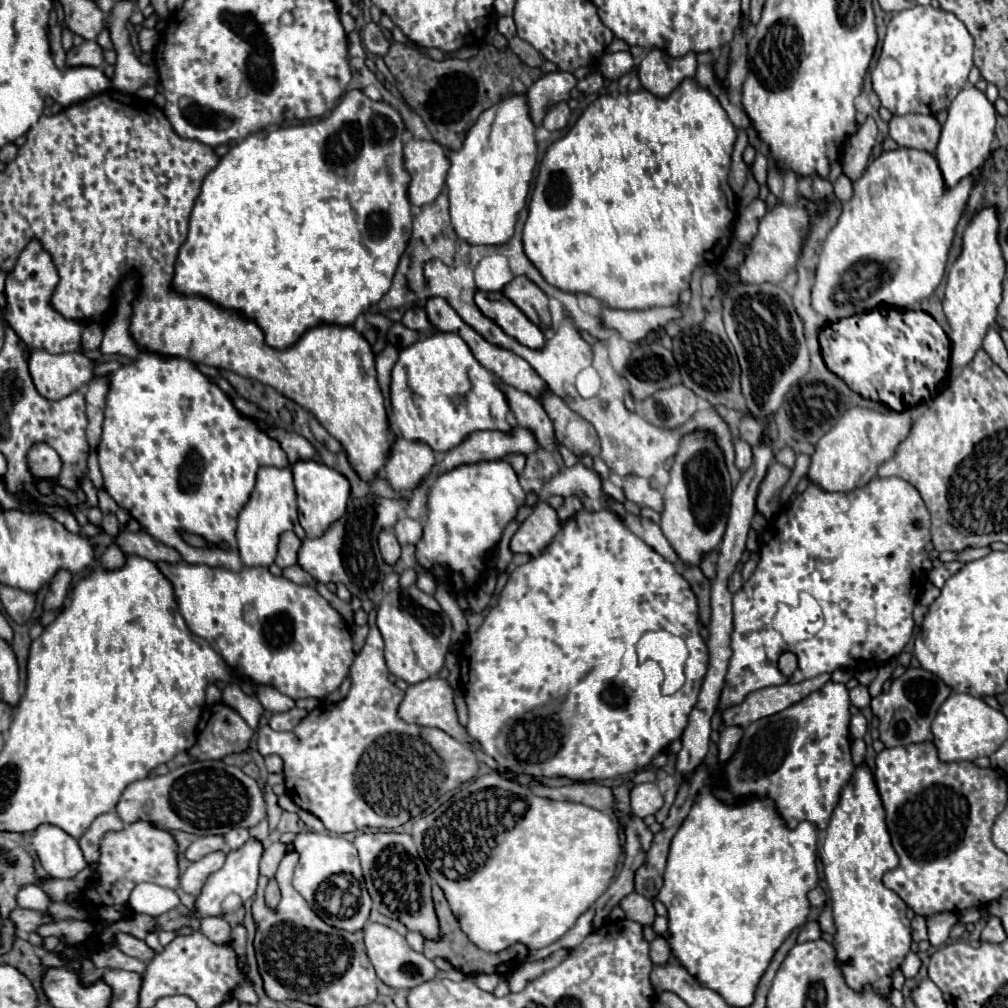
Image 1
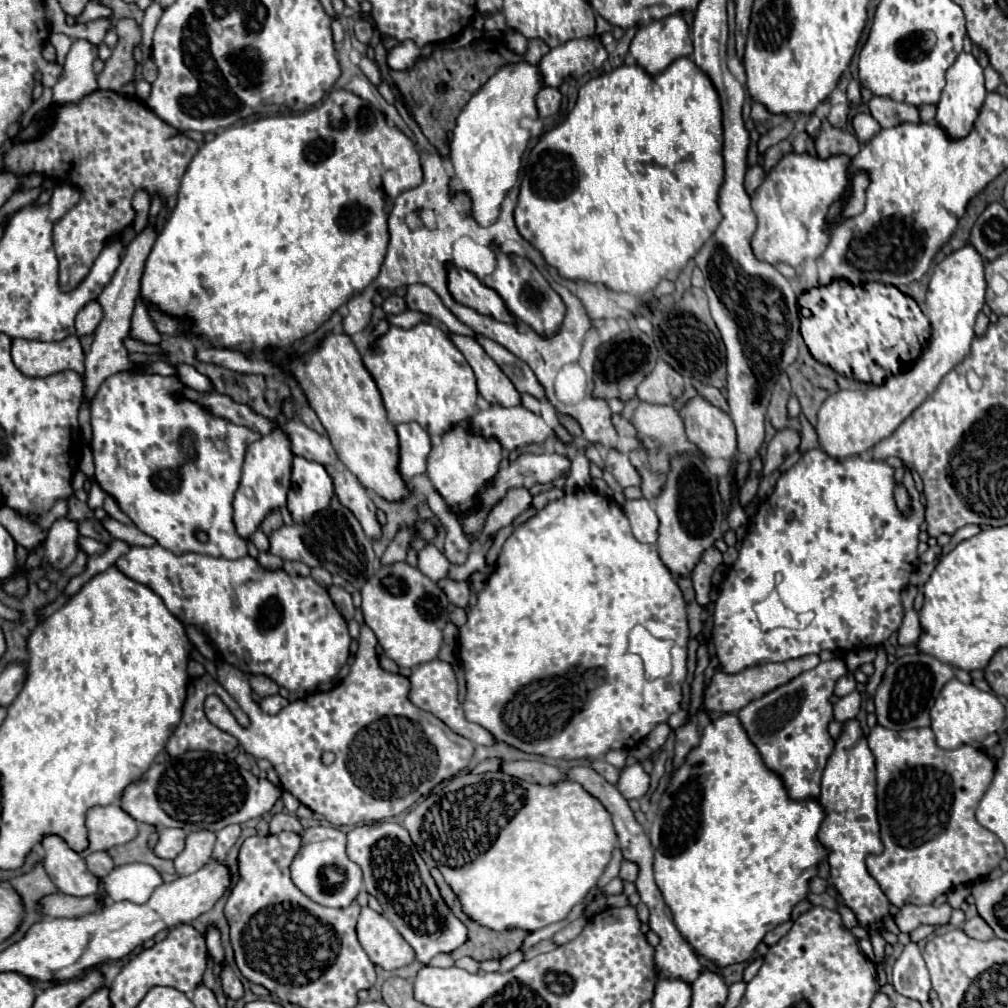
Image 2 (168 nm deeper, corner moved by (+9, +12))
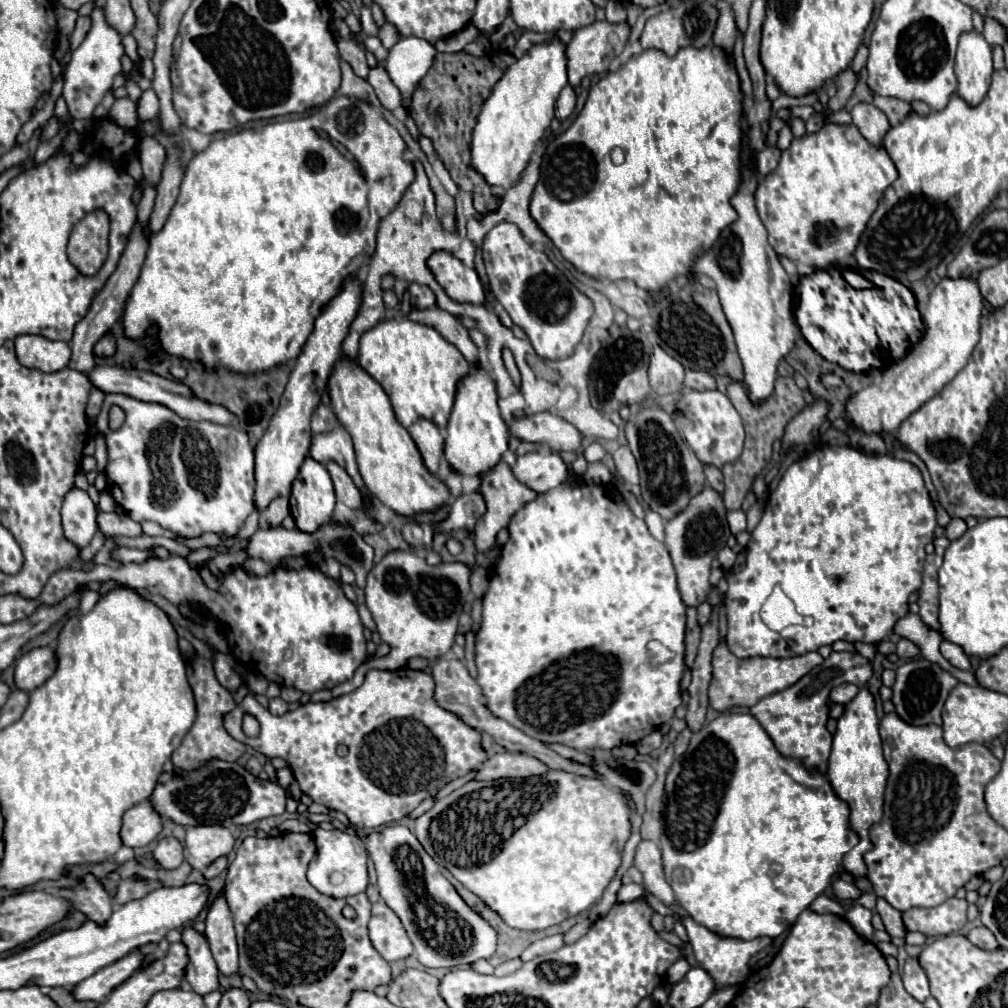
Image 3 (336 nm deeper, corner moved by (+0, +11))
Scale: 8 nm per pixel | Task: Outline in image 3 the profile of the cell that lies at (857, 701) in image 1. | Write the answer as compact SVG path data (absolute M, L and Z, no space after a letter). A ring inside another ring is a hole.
M852 683L838 685L838 687L834 687L832 693L830 693L830 701L846 705L846 703L850 703L850 701L858 695L858 691L860 691L860 687L858 687L858 685L852 685Z

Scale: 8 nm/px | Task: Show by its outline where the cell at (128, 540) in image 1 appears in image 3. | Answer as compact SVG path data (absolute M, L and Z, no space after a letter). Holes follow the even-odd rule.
M100 513L98 527L106 537L114 537L114 535L140 537L142 535L142 527L136 521L132 521L128 515L118 515L118 513Z

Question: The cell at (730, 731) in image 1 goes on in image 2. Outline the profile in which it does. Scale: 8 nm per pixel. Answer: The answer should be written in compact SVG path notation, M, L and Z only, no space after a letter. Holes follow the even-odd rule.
M723 714L717 720L713 720L709 726L705 726L699 746L693 748L685 756L683 764L671 774L669 784L667 784L667 788L665 788L661 800L659 800L659 806L657 806L657 812L655 812L655 822L649 826L649 838L651 838L653 850L655 850L655 882L657 882L659 890L663 892L665 904L673 912L673 922L675 922L677 930L685 936L689 946L695 948L701 956L715 962L717 966L729 966L729 964L735 964L735 962L749 960L753 956L757 944L763 940L763 936L769 930L777 928L779 924L787 922L793 906L797 902L805 900L805 896L809 892L809 880L813 876L817 876L819 862L827 858L829 850L817 838L817 832L819 832L823 818L825 818L825 810L819 804L819 800L815 800L815 798L805 798L805 800L789 798L781 776L771 772L765 766L765 762L761 760L761 754L757 752L755 744L749 740L743 724L739 722L739 718L735 714Z

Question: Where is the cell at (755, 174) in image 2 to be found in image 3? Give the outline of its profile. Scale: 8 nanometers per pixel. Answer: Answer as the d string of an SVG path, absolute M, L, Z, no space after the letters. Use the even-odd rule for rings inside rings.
M766 147L766 149L764 149L764 151L760 151L760 155L756 157L758 173L760 173L762 177L770 175L770 173L776 169L778 161L780 161L780 151L778 151L776 147Z

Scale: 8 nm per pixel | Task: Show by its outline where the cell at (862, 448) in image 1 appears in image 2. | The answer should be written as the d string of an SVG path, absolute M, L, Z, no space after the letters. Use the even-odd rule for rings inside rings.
M963 246L961 250L949 254L943 262L935 266L925 298L925 314L931 324L931 338L927 342L927 348L915 360L915 366L911 370L889 376L881 386L871 384L865 392L839 390L831 394L823 402L819 410L819 422L815 426L823 452L835 458L847 458L863 454L883 438L891 436L893 430L929 394L935 392L941 378L969 354L971 340L975 338L975 316L981 312L985 304L987 284L983 278L983 270L985 262L973 246Z

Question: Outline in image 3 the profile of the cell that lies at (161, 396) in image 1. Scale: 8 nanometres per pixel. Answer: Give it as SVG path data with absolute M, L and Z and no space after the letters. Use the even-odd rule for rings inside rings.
M106 395L96 427L106 437L108 447L108 491L134 521L156 521L182 537L216 533L228 539L242 529L246 517L254 511L254 447L250 445L246 431L208 421L186 421L174 411L168 411L168 407L160 407L160 403L144 403L128 399L128 395ZM110 405L120 405L126 413L124 425L116 431L108 427Z

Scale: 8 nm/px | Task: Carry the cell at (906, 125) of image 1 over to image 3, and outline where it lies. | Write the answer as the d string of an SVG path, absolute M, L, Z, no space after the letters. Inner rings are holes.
M874 95L874 105L876 105L882 113L886 113L886 117L888 117L888 121L890 121L892 127L896 127L896 125L912 111L910 103L904 103L904 101L900 101L900 99L880 97L880 95Z

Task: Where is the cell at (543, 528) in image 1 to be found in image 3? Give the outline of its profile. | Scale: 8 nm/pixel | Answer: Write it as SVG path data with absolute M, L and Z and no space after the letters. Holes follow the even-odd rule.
M500 461L492 471L488 471L488 473L484 475L482 485L480 485L480 491L482 491L484 499L486 499L486 507L488 507L488 509L486 509L484 517L482 517L482 519L476 523L476 527L474 527L474 535L476 535L474 543L476 543L478 553L486 553L486 551L490 551L490 549L496 545L496 535L498 535L498 531L504 529L504 527L508 527L512 515L514 515L516 511L520 511L520 507L524 507L526 503L530 503L532 499L536 499L538 493L532 491L530 487L524 487L524 483L520 483L520 481L512 475L510 467L508 467L506 463L502 463L502 461Z

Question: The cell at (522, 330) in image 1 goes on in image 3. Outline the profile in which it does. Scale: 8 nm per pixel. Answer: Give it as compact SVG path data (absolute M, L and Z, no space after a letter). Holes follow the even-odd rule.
M436 251L428 259L428 267L434 279L444 287L444 291L458 303L474 303L484 305L486 293L484 285L476 273L476 269L466 267L452 253Z

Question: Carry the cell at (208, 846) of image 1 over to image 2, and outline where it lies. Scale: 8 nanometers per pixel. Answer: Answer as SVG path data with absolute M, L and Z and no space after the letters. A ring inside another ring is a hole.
M165 828L159 832L159 840L153 848L155 856L165 858L165 860L173 860L181 850L183 850L183 842L185 842L185 832L179 828Z

